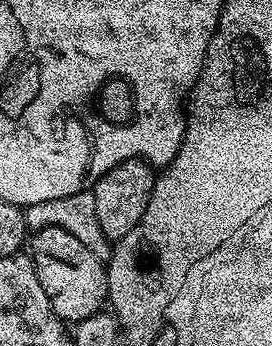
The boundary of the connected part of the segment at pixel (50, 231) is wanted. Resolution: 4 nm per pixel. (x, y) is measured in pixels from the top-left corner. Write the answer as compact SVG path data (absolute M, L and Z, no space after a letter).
M58 226L36 231L31 246L32 242L33 267L55 316L66 324L76 324L87 316L102 313L109 297L109 275L103 263L81 241L75 240L71 232L63 232Z

